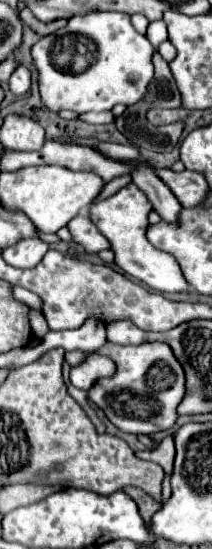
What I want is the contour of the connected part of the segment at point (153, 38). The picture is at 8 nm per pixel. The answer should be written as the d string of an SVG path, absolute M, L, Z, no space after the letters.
M152 21L152 23L148 25L146 37L148 37L148 41L150 41L154 47L158 47L162 41L166 41L166 39L168 39L168 33L166 33L164 21Z

